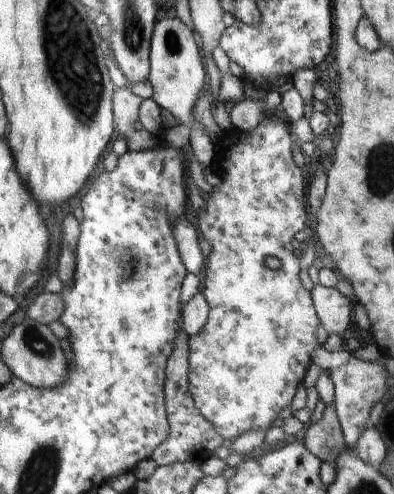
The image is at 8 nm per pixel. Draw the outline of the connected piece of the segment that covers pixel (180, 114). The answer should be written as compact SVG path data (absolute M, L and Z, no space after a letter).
M164 17L156 23L155 36L152 37L152 50L150 51L151 72L149 81L152 84L154 102L170 114L180 124L190 128L190 140L192 152L202 166L214 166L213 144L205 128L194 118L194 104L198 100L198 94L206 82L204 64L200 56L200 48L196 44L194 32L180 21L180 18Z

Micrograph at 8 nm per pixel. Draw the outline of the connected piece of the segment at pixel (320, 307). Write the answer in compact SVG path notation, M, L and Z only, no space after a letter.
M318 284L312 289L312 298L324 329L328 334L334 332L342 337L354 314L351 299L338 292L336 287L328 288Z

